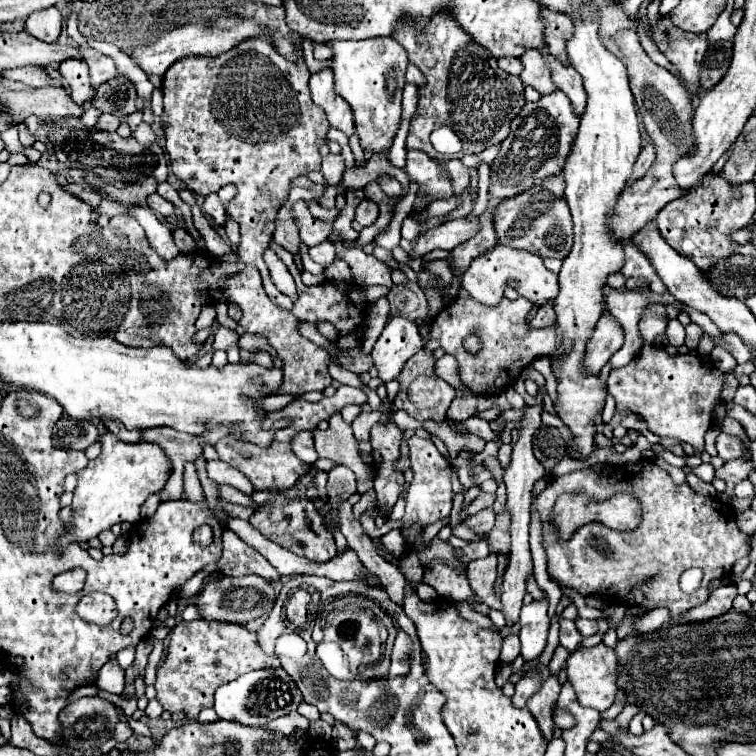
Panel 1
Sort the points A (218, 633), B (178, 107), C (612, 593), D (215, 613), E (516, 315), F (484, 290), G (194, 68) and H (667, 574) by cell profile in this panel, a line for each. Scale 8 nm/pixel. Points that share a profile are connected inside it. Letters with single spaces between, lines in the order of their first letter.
A
B G
C H
D
E
F

